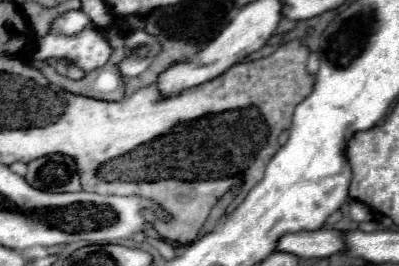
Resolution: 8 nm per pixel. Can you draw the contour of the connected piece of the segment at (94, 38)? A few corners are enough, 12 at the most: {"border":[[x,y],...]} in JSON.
{"border":[[95,26],[77,36],[47,34],[35,60],[77,60],[91,72],[109,60],[111,48]]}

